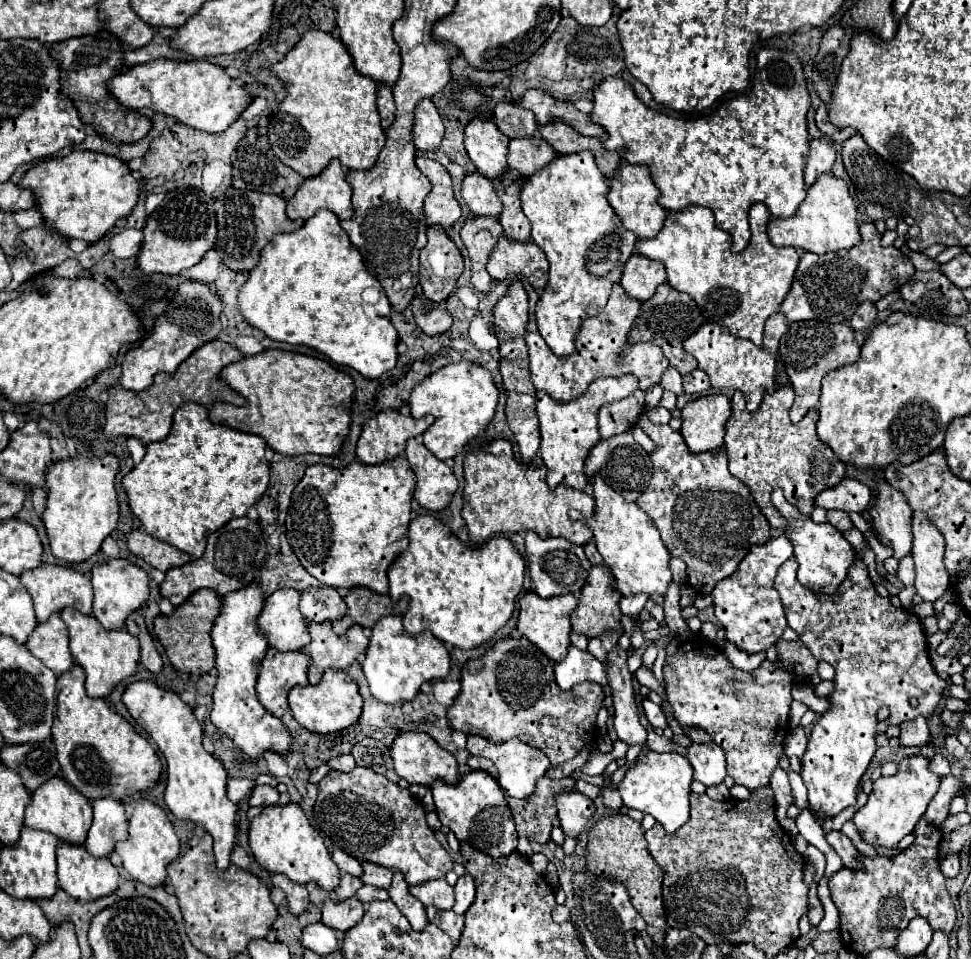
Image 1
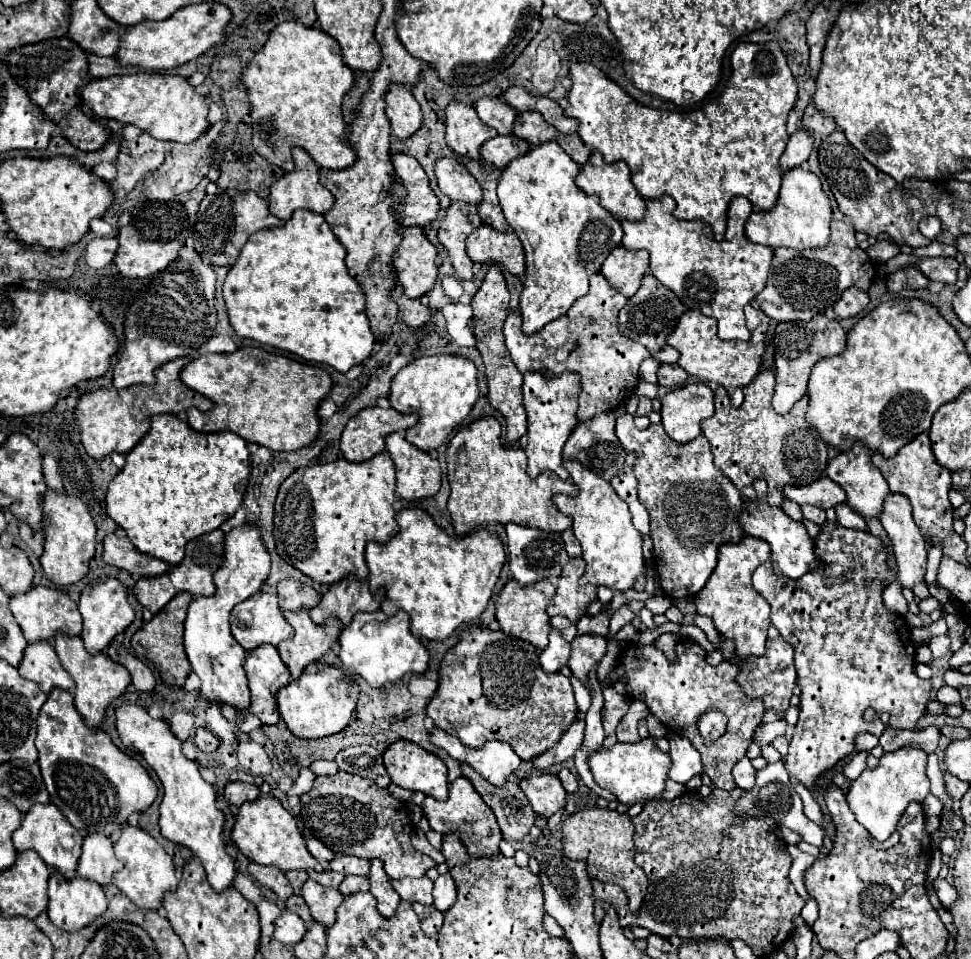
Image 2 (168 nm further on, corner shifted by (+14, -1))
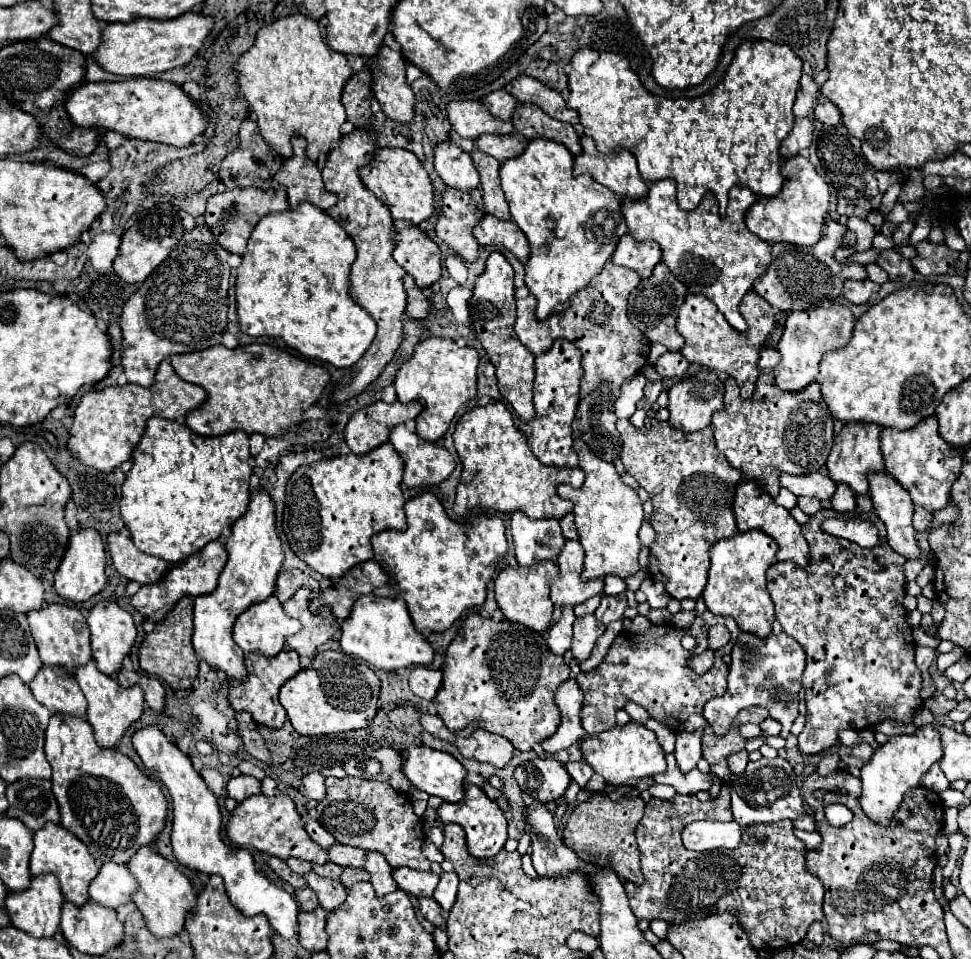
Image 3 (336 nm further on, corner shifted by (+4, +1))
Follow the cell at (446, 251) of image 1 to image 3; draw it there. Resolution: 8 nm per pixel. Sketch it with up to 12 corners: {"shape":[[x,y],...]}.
{"shape":[[395,221],[393,259],[419,289],[441,279],[441,251],[417,225]]}

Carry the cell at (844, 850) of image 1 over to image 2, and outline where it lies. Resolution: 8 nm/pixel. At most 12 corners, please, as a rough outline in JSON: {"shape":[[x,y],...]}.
{"shape":[[783,761],[757,769],[737,817],[773,817],[821,847]]}

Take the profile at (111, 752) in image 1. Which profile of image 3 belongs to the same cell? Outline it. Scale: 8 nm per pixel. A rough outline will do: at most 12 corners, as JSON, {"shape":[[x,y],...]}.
{"shape":[[89,721],[45,735],[61,823],[99,865],[165,827],[157,781]]}

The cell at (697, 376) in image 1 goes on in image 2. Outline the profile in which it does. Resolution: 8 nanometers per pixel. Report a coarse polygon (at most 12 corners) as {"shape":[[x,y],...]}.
{"shape":[[675,363],[659,365],[657,381],[671,389],[685,383],[687,373]]}

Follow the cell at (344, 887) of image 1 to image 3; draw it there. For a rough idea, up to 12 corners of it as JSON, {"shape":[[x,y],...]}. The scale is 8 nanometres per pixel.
{"shape":[[335,863],[313,865],[313,871],[321,877],[339,879],[343,867]]}

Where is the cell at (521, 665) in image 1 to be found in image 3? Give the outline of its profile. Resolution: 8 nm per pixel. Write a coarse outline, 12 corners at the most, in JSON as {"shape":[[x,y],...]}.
{"shape":[[473,613],[433,703],[455,735],[531,751],[557,731],[563,657]]}

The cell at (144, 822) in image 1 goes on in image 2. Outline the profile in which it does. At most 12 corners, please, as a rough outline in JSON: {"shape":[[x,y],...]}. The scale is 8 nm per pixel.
{"shape":[[123,825],[113,883],[141,911],[177,889],[171,857]]}

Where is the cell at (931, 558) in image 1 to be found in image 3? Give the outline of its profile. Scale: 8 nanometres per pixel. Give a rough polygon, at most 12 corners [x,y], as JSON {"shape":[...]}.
{"shape":[[889,473],[871,475],[887,543],[919,559],[913,499]]}

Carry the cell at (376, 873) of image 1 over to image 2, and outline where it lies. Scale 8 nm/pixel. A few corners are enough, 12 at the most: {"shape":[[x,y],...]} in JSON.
{"shape":[[353,855],[329,861],[331,871],[343,875],[369,875],[369,861]]}

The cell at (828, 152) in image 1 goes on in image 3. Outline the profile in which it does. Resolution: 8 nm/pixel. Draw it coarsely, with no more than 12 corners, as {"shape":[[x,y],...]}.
{"shape":[[795,119],[795,127],[781,143],[781,157],[807,153],[813,123]]}

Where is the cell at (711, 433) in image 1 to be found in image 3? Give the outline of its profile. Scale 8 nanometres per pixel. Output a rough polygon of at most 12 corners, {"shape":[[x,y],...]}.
{"shape":[[715,371],[669,389],[669,425],[693,433],[723,409]]}

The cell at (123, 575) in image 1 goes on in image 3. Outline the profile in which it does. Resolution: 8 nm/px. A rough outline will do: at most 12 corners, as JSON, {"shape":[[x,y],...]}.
{"shape":[[115,599],[89,611],[93,659],[115,675],[137,627]]}

